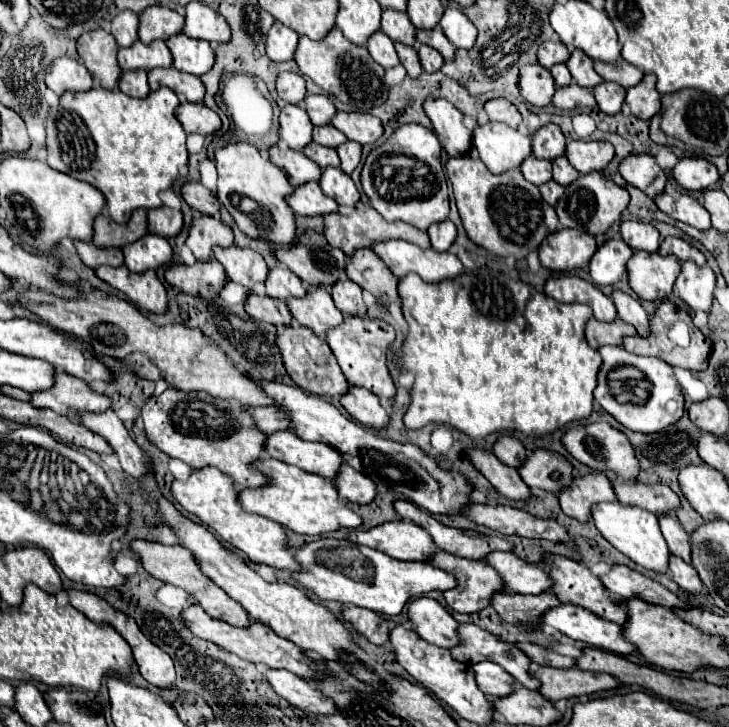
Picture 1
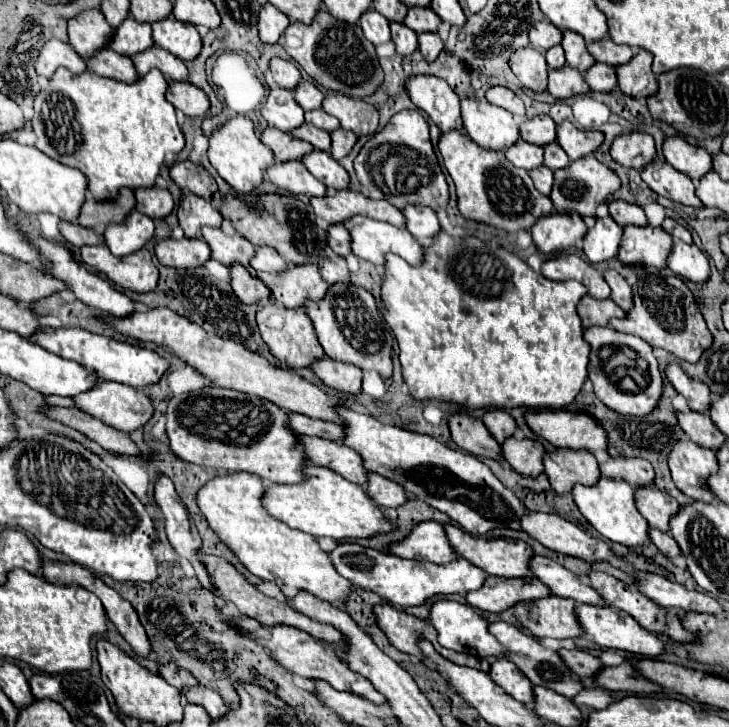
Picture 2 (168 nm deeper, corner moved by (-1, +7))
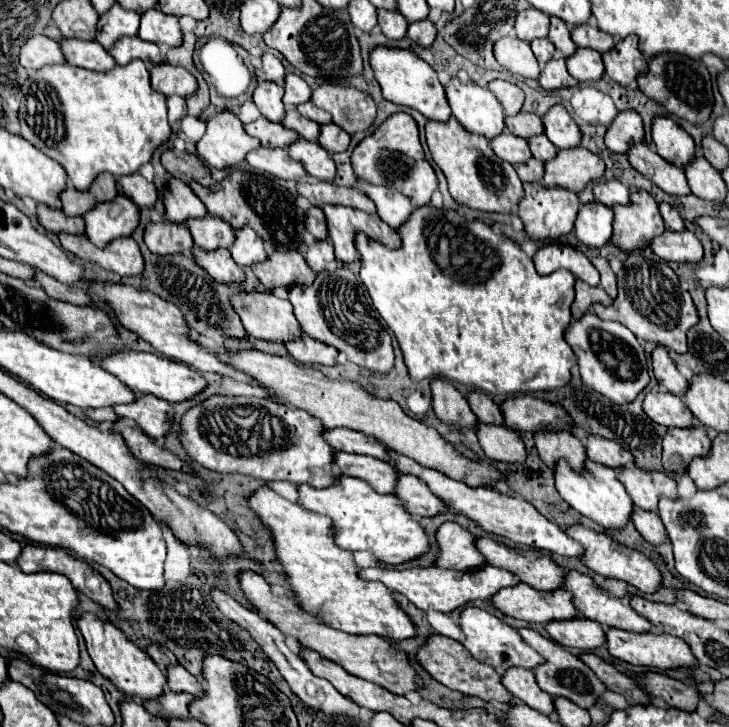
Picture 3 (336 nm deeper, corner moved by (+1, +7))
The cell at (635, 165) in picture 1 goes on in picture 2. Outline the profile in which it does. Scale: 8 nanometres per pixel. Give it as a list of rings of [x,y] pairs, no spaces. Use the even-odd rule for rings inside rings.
[[[631,130],[629,134],[619,134],[611,144],[611,156],[615,162],[641,170],[655,158],[655,142],[651,134],[643,130]]]

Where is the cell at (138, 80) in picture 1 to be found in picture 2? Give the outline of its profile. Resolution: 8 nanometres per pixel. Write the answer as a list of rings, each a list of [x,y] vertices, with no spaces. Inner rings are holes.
[[[101,48],[85,64],[95,74],[101,74],[101,76],[107,76],[107,78],[115,78],[115,80],[121,80],[121,82],[137,80],[137,72],[133,68],[133,62],[129,58],[113,52],[111,48]]]

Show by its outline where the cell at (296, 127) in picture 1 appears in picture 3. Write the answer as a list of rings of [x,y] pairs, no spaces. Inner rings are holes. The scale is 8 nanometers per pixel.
[[[261,82],[253,94],[253,102],[267,120],[271,122],[283,120],[285,106],[283,106],[283,86],[281,84]]]

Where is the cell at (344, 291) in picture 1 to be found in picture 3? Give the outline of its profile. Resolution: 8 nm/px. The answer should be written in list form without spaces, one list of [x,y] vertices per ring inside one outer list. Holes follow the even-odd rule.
[[[321,240],[321,242],[315,242],[313,246],[309,246],[307,248],[307,264],[315,272],[323,272],[331,264],[335,264],[335,254],[333,254],[331,242]]]

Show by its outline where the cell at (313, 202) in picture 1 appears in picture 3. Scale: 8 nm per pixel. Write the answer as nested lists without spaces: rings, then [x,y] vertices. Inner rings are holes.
[[[259,148],[255,152],[247,154],[247,162],[263,172],[269,172],[275,178],[281,180],[295,180],[299,182],[303,176],[307,176],[307,170],[291,160],[289,152],[283,148],[275,148],[275,150],[267,150],[267,148]]]

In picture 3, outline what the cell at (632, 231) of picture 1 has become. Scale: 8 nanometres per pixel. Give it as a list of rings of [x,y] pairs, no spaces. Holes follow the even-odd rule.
[[[599,182],[593,186],[595,200],[613,208],[617,204],[629,204],[629,190],[621,182]]]

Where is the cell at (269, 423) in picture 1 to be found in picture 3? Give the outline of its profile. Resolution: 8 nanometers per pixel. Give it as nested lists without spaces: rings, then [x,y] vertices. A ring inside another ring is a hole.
[[[333,428],[333,430],[323,430],[323,438],[335,448],[343,452],[353,452],[353,454],[367,454],[379,460],[389,460],[387,448],[377,442],[375,438],[369,438],[361,432],[349,430],[349,428]]]

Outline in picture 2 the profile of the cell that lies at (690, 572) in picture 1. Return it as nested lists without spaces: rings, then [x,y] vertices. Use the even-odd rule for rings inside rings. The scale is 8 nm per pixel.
[[[649,528],[649,538],[667,558],[675,558],[677,554],[681,554],[681,550],[677,548],[677,542],[673,540],[673,536],[669,532],[661,532],[657,528]]]

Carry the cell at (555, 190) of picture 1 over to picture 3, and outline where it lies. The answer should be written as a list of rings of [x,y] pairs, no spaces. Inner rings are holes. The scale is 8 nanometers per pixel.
[[[531,158],[525,164],[517,166],[517,174],[523,182],[539,182],[543,178],[543,168],[545,168],[545,164],[541,160]]]

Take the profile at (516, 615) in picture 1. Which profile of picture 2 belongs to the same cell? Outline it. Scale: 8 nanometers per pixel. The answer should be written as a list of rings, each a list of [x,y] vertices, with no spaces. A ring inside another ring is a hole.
[[[559,596],[541,598],[531,604],[517,604],[515,616],[537,638],[577,638],[583,628],[575,614],[573,600],[561,600]]]

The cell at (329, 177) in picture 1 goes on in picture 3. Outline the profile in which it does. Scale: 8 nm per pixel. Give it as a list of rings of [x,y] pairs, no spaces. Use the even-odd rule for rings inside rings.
[[[299,138],[295,144],[291,144],[287,148],[289,156],[297,162],[301,162],[305,166],[305,170],[315,176],[317,180],[323,182],[333,182],[335,174],[337,174],[337,166],[333,162],[333,158],[317,144],[317,142],[309,142]]]

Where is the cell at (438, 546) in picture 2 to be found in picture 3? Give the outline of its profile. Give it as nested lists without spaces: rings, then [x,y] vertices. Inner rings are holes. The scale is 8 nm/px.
[[[455,522],[441,524],[435,532],[435,540],[439,546],[435,566],[439,568],[475,570],[485,564],[483,556],[475,548],[475,536]]]

